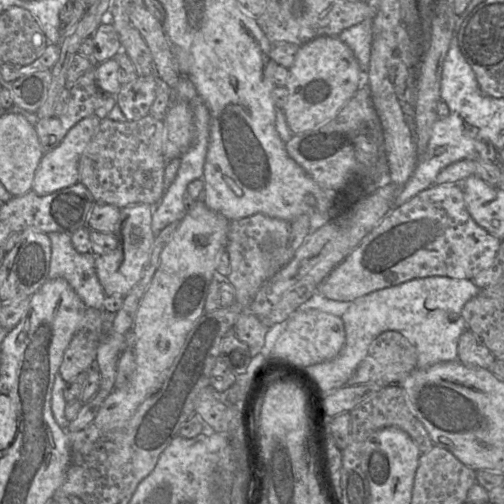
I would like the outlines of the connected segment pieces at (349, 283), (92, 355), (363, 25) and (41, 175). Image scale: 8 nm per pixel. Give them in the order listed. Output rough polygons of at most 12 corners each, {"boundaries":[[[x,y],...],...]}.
{"boundaries":[[[461,184],[391,211],[319,285],[332,300],[472,280],[502,240]],[[77,332],[58,374],[68,384],[94,366],[99,340]],[[372,19],[344,29],[339,39],[368,69]],[[86,117],[44,153],[31,191],[79,182],[79,161],[102,120]]]}

